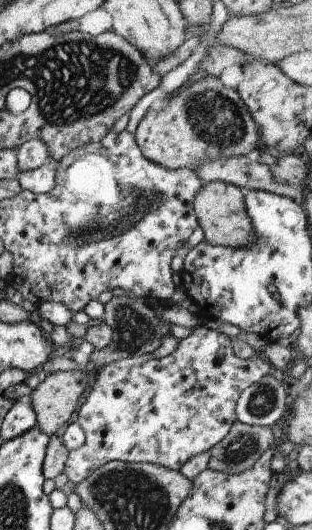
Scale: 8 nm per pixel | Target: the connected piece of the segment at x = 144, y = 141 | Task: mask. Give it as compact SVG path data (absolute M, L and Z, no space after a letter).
M200 72L196 82L191 86L182 86L169 99L169 104L163 110L159 112L149 110L134 133L135 143L147 160L171 170L194 169L203 162L217 160L223 156L255 155L262 148L259 126L251 117L236 90L223 86L219 77Z

